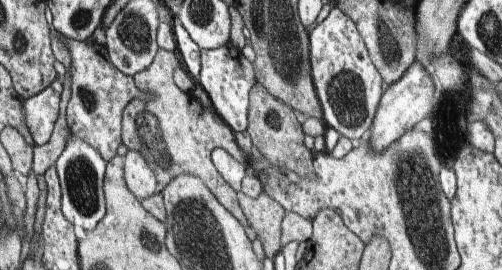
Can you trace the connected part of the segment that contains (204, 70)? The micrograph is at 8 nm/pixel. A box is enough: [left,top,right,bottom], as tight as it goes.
[196,43,255,133]

